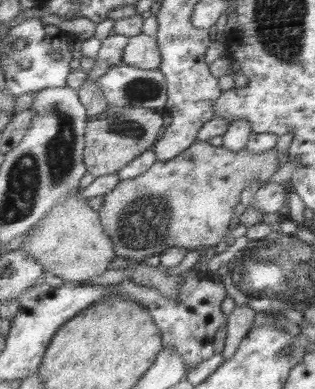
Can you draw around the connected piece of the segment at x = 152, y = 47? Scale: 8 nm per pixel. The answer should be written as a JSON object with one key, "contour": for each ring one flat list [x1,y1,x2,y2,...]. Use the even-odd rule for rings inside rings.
{"contour":[[143,33,129,37,128,45,123,53,123,63,138,69,159,69,161,51,156,35]]}

